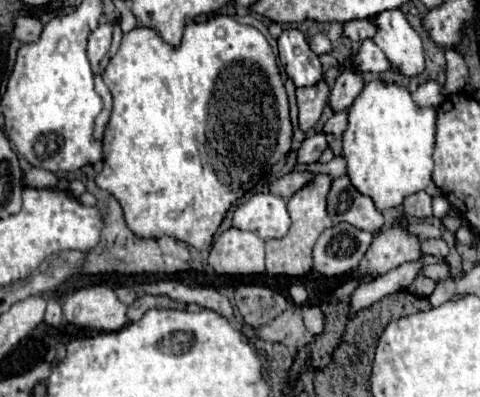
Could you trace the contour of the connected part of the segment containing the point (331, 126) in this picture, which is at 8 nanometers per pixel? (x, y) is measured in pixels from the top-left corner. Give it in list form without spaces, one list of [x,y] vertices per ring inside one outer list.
[[[340,111],[340,113],[334,113],[322,127],[322,133],[332,133],[332,135],[342,135],[344,129],[346,129],[348,121],[346,121],[346,111]]]

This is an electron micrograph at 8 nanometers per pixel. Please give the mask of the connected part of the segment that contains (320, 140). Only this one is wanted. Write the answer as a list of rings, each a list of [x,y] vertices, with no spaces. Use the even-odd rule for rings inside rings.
[[[316,133],[312,137],[306,137],[298,149],[298,163],[302,165],[310,165],[316,163],[322,155],[322,151],[328,147],[326,137],[322,133]]]

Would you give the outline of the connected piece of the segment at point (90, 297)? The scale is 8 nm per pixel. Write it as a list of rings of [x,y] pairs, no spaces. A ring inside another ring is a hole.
[[[104,285],[84,287],[70,293],[64,301],[64,317],[78,327],[96,331],[116,331],[128,325],[128,307],[116,297],[114,289]]]

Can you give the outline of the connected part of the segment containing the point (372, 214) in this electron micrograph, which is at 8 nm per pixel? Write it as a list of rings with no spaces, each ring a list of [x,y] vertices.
[[[338,177],[334,179],[332,183],[332,189],[328,193],[328,215],[334,223],[350,223],[362,231],[368,231],[368,233],[376,233],[380,231],[380,227],[384,225],[384,217],[382,213],[374,207],[374,201],[366,195],[362,195],[352,183],[348,177]]]

